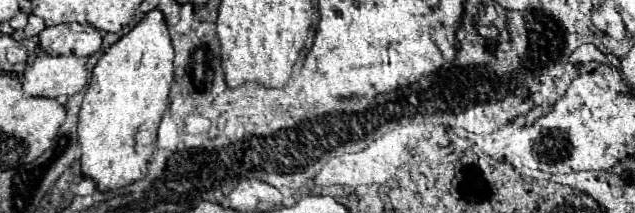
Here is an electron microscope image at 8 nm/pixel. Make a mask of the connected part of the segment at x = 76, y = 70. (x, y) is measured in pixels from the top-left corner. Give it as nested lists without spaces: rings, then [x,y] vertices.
[[[41,54],[23,72],[23,90],[29,96],[73,96],[89,82],[87,60],[79,56],[49,56]]]

